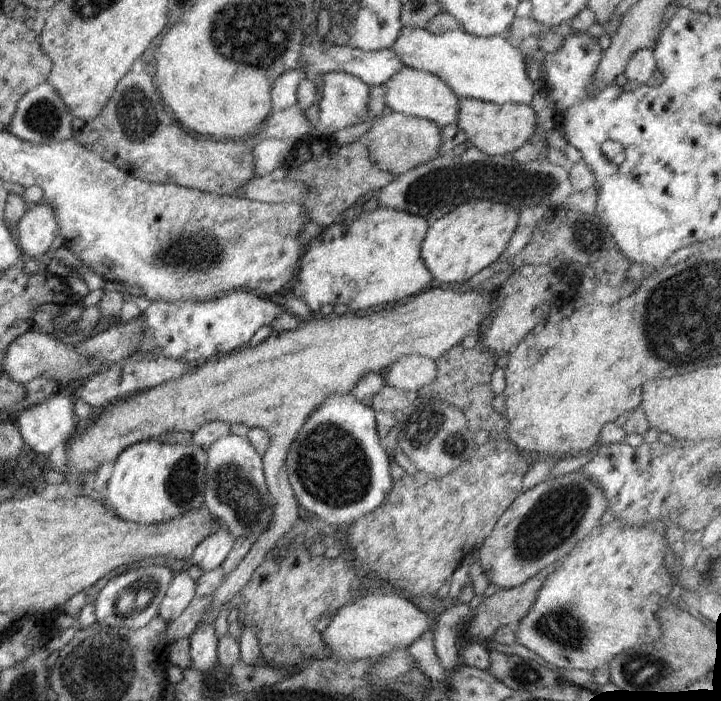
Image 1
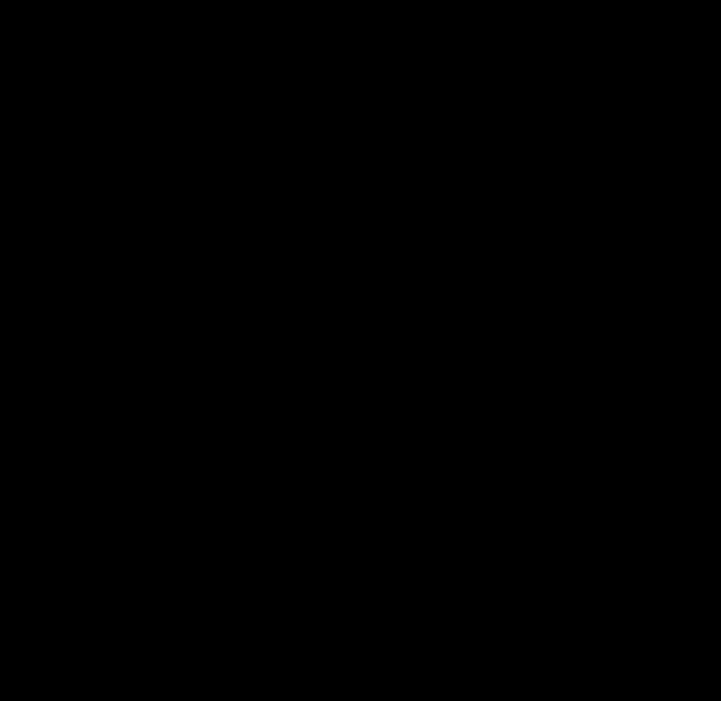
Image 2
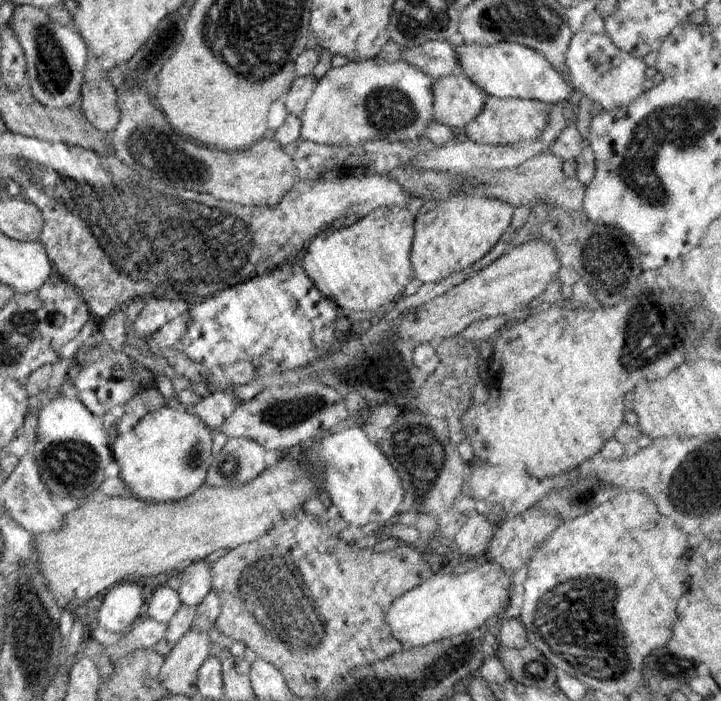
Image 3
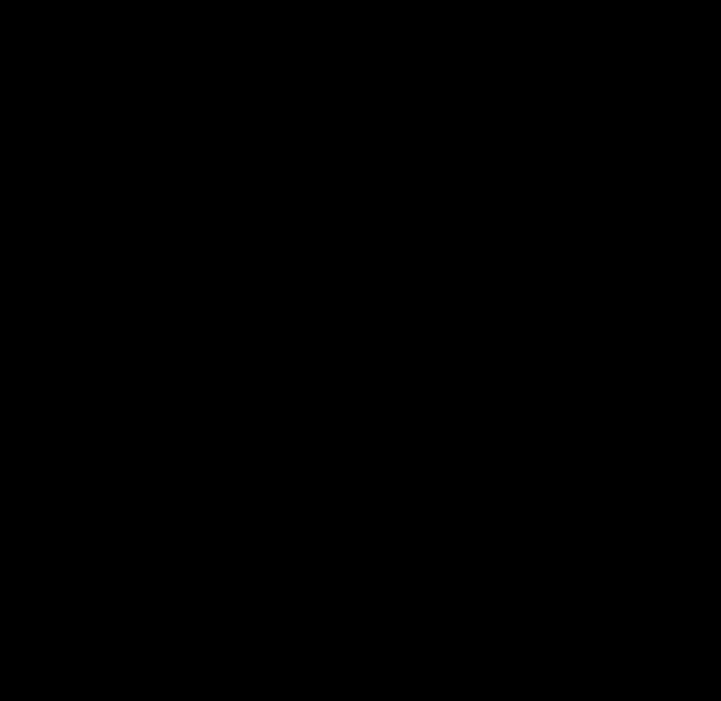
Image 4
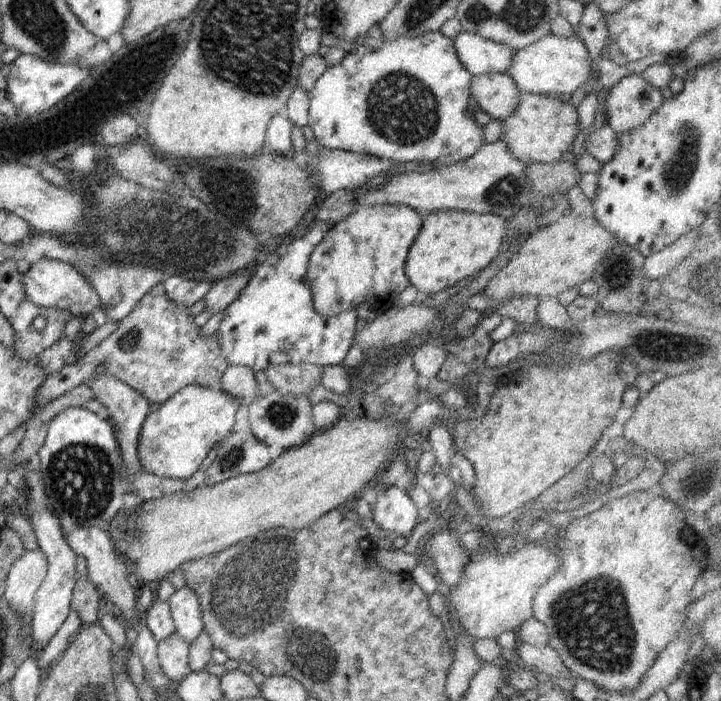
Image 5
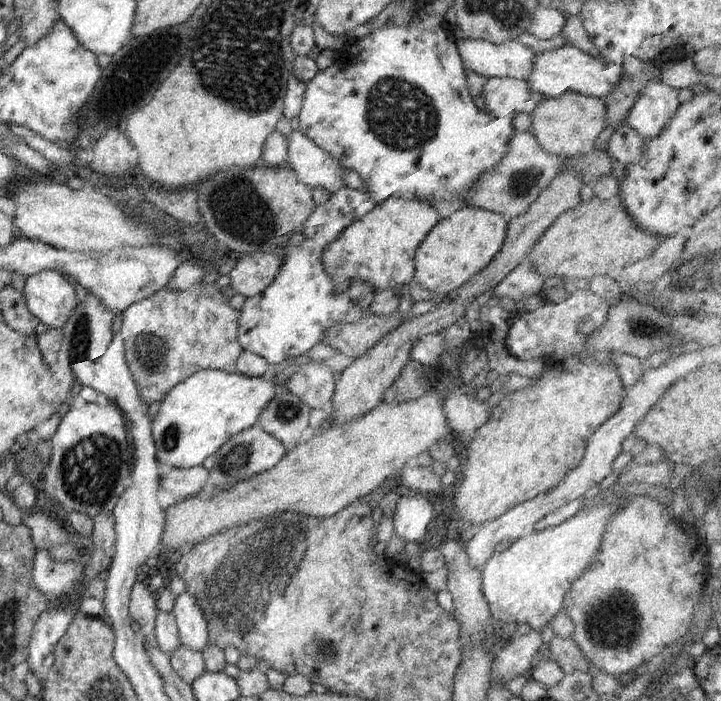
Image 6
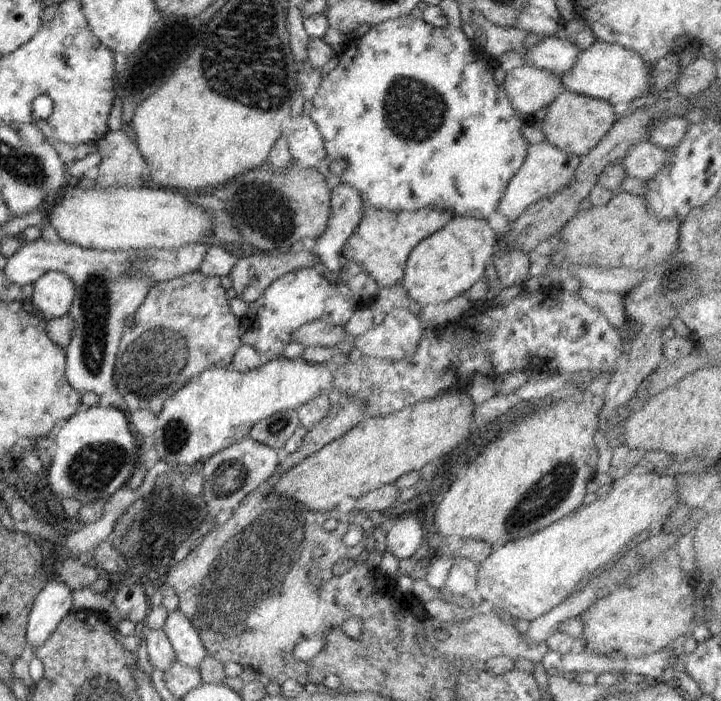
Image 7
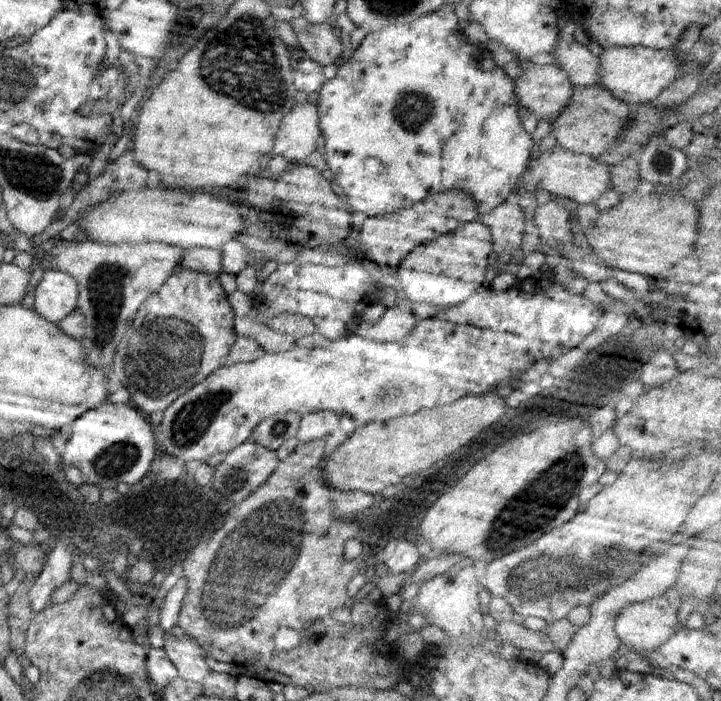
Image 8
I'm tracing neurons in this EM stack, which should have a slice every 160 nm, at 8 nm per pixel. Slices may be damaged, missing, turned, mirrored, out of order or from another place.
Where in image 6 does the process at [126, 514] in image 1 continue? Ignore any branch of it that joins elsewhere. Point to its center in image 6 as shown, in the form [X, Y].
[203, 413]

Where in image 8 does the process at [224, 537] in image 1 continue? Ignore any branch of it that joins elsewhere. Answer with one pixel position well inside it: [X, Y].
[185, 654]

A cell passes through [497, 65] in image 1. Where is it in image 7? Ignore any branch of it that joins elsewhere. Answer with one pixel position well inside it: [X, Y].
[606, 72]

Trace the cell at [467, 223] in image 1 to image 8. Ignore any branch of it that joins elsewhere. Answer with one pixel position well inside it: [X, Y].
[443, 273]

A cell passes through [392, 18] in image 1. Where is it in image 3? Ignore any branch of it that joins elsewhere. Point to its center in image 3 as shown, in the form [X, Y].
[351, 9]

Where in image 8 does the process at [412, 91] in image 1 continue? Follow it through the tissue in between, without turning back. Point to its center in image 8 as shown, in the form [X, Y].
[546, 91]

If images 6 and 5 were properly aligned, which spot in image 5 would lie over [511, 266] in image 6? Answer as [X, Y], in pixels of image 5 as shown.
[503, 271]

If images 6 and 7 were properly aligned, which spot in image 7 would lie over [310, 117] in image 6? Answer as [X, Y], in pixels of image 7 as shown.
[318, 112]

